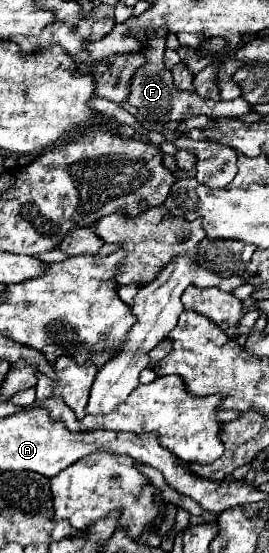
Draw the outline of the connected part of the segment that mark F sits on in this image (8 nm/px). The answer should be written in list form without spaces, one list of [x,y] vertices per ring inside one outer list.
[[[151,29],[149,35],[149,47],[145,49],[147,63],[143,69],[139,69],[133,75],[131,81],[131,93],[129,93],[129,103],[139,109],[139,113],[145,117],[147,123],[169,123],[169,121],[187,121],[195,115],[209,115],[209,117],[239,117],[251,111],[251,105],[243,99],[237,97],[233,101],[211,101],[211,99],[201,99],[195,93],[177,93],[173,89],[173,79],[171,73],[163,65],[163,53],[165,53],[165,29]]]

